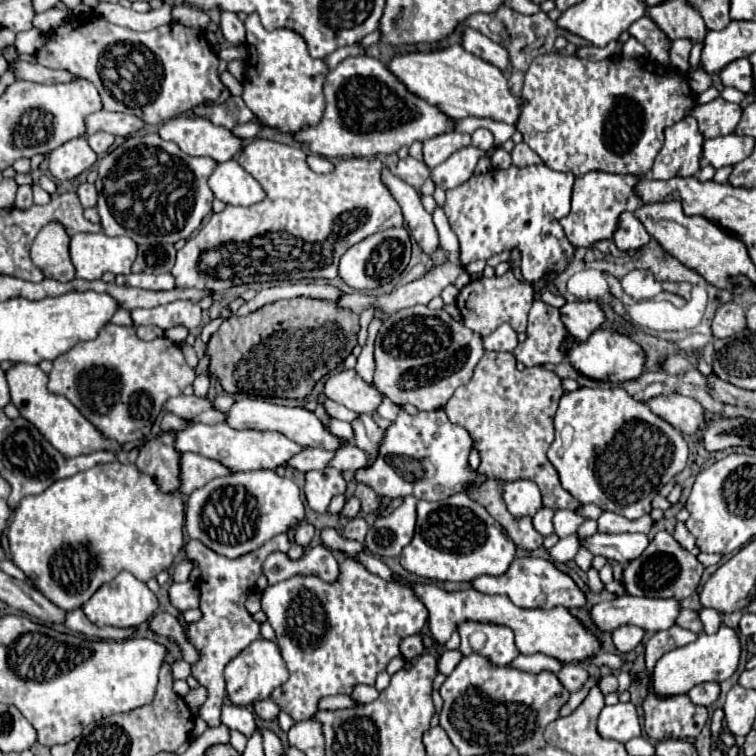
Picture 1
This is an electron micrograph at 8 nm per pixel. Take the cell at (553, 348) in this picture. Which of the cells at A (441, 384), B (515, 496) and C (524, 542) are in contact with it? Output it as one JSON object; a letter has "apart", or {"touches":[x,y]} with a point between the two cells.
{"A":"apart","B":"apart","C":{"touches":[536,365]}}

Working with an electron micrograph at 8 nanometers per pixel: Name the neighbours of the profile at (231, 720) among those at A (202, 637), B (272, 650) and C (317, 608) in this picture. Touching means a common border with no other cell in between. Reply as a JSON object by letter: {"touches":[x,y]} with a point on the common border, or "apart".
{"A":{"touches":[220,712]},"B":{"touches":[235,704]},"C":"apart"}

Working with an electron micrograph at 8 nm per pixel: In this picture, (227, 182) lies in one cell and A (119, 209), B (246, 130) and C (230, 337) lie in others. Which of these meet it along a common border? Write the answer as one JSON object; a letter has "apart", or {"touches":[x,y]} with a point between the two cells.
{"A":{"touches":[209,184]},"B":"apart","C":"apart"}

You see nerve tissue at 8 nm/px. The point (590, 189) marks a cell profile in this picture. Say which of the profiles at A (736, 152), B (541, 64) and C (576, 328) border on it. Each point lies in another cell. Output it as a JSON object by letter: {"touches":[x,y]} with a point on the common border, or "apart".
{"A":"apart","B":{"touches":[608,172]},"C":"apart"}

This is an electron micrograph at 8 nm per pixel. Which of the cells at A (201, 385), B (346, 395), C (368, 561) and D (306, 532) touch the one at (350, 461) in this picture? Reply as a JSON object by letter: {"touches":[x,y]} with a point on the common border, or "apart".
{"A":"apart","B":"apart","C":"apart","D":"apart"}

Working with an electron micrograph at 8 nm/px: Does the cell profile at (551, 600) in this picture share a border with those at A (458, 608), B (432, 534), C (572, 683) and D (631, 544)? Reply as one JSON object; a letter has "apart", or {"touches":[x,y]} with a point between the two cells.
{"A":{"touches":[518,605]},"B":{"touches":[496,575]},"C":"apart","D":"apart"}

